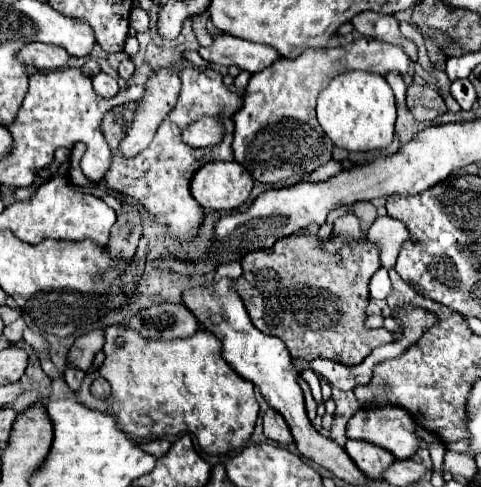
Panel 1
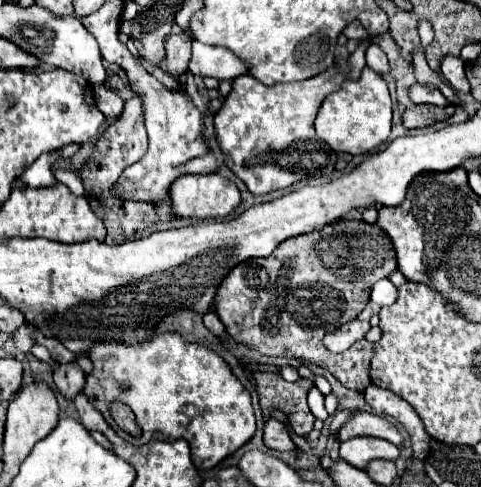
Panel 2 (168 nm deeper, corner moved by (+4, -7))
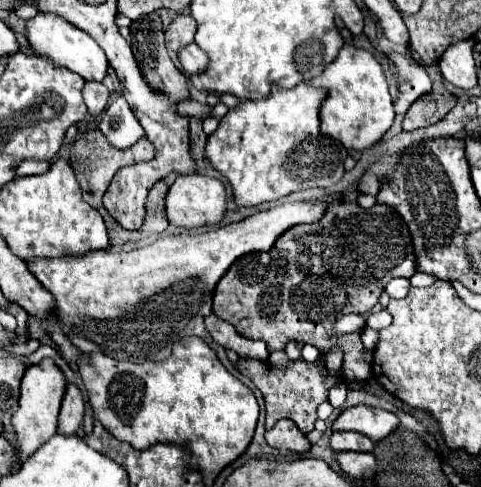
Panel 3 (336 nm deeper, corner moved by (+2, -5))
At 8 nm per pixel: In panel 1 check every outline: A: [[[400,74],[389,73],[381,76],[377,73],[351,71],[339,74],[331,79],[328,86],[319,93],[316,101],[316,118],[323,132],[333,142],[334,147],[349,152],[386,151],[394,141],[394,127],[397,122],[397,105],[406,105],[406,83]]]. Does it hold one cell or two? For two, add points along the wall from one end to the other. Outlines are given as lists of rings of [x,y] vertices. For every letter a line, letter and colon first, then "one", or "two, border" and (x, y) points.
A: two, border (384, 77), (391, 91), (397, 104)

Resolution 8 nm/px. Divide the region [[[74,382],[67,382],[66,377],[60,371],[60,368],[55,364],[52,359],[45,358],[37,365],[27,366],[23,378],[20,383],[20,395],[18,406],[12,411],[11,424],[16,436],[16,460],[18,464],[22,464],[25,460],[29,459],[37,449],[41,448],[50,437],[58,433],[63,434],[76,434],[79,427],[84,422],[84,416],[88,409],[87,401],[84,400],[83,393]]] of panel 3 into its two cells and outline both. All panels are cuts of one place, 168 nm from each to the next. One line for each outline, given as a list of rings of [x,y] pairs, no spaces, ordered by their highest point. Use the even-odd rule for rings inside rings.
[[[52,359],[27,366],[20,383],[18,406],[12,411],[11,424],[16,436],[16,460],[22,464],[57,432],[58,418],[68,382]]]
[[[68,382],[60,407],[57,432],[63,434],[76,434],[84,422],[88,409],[83,393],[74,382]]]

